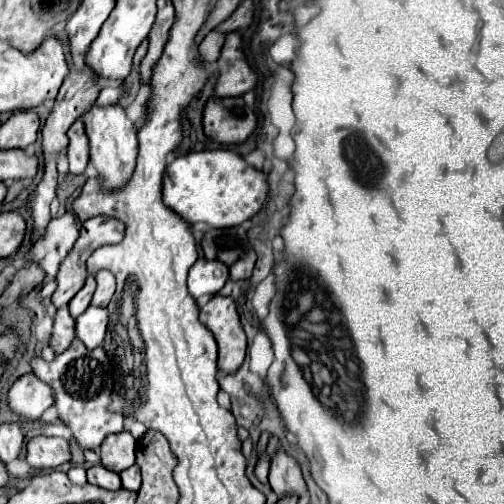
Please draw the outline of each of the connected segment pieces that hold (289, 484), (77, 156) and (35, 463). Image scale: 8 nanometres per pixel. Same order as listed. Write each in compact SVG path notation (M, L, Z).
M278 447L278 451L272 457L270 485L278 493L278 497L286 493L296 493L302 497L306 493L306 483L302 477L300 463L292 455L288 455L282 447Z
M78 119L70 131L68 131L68 159L70 159L70 173L80 175L84 173L88 161L90 161L90 141L84 135L84 123Z
M38 435L28 441L26 461L34 469L56 469L58 465L68 463L70 459L70 443L62 437Z

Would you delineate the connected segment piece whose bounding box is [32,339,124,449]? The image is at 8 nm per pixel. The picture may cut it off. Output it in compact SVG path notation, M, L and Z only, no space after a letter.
M76 339L76 343L72 343L52 363L44 359L34 359L32 367L34 373L54 389L54 399L56 399L54 407L58 409L60 419L72 429L74 439L84 449L98 449L106 439L106 435L122 431L124 415L108 411L108 403L112 401L112 387L110 387L112 361L102 347L88 351L88 347L84 347L84 343Z

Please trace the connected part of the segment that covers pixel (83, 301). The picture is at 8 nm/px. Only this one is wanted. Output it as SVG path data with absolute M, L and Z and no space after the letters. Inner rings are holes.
M88 275L86 285L84 285L84 287L72 297L72 301L68 303L72 317L78 317L78 315L82 315L82 313L88 309L90 301L92 301L92 291L96 291L96 279L94 279L94 275Z

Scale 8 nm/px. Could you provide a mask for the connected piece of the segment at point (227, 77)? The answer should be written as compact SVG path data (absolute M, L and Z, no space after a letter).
M240 33L226 35L226 43L222 47L218 65L220 65L220 77L214 89L218 97L240 97L256 87L258 75L246 61Z

